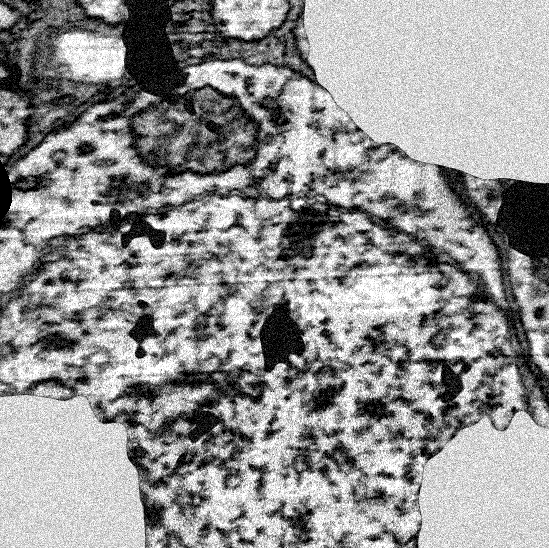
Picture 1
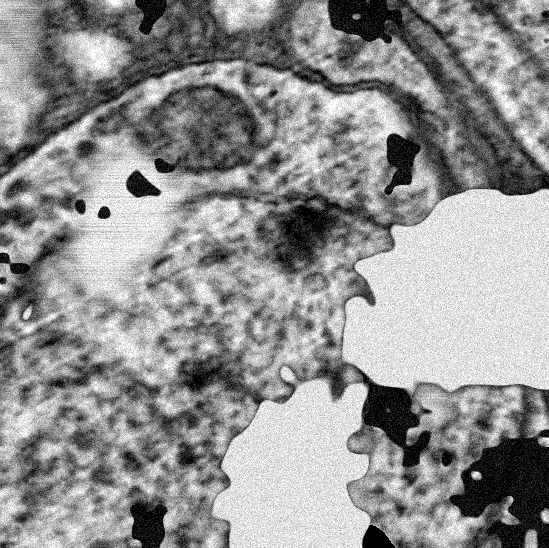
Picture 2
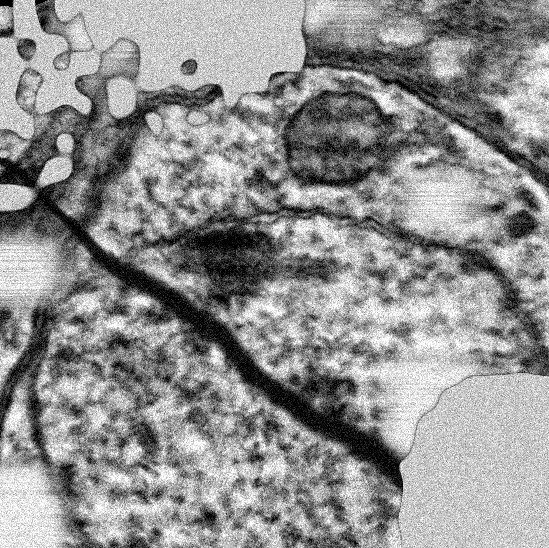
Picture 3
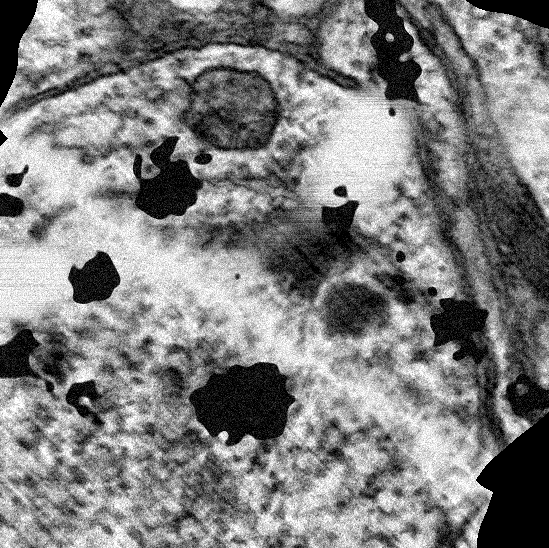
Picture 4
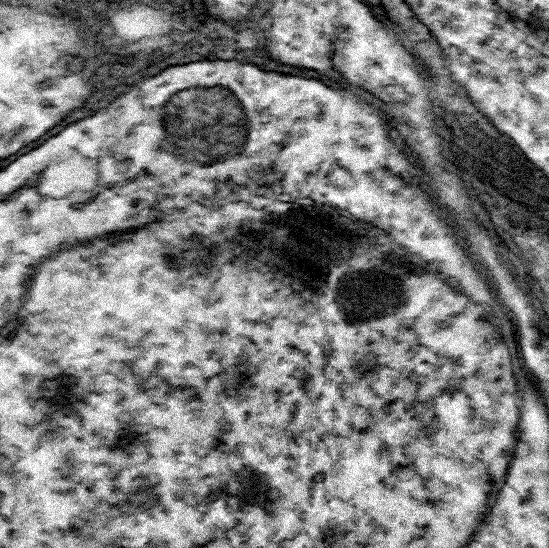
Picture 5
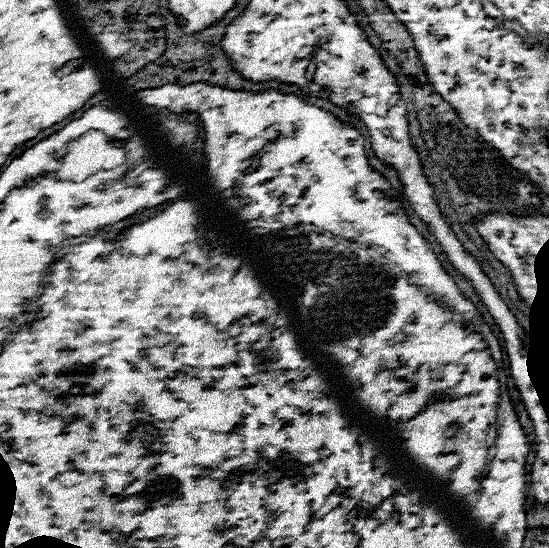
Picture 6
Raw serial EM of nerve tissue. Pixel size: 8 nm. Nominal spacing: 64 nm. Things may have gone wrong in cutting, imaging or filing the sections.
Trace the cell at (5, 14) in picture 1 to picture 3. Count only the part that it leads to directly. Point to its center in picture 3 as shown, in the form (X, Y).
(545, 1)

